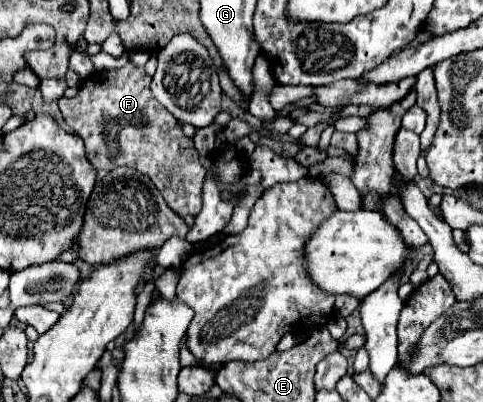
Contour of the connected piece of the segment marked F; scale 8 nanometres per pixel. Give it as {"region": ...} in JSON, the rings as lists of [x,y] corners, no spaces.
{"region":[[[126,63],[120,69],[106,69],[90,75],[78,87],[76,97],[60,99],[60,113],[70,131],[78,133],[86,145],[86,157],[98,171],[110,171],[114,167],[132,167],[148,175],[156,189],[162,193],[166,203],[180,217],[198,215],[202,209],[202,185],[206,179],[206,169],[198,161],[198,151],[194,149],[192,139],[182,133],[182,127],[150,93],[150,75],[144,67]]]}

